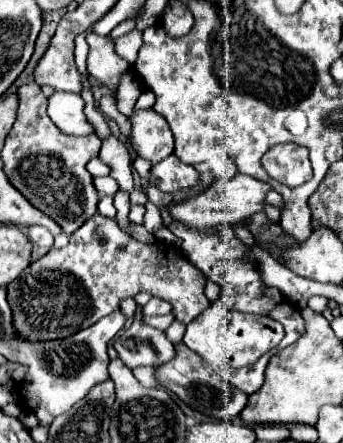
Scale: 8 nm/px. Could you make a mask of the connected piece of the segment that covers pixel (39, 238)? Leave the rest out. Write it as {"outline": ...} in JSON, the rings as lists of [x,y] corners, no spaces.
{"outline":[[[41,225],[29,227],[29,239],[39,247],[53,247],[53,235]]]}

